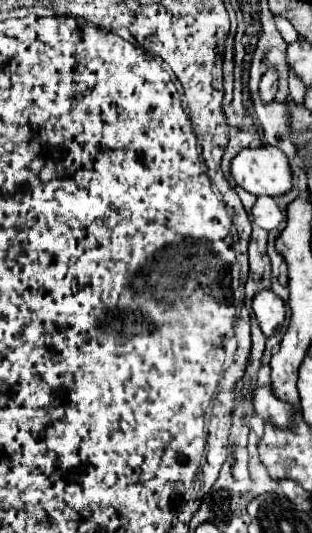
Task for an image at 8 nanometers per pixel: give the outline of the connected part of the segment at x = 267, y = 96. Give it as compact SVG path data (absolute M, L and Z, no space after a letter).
M270 68L260 80L260 96L264 102L272 102L278 92L278 70Z

